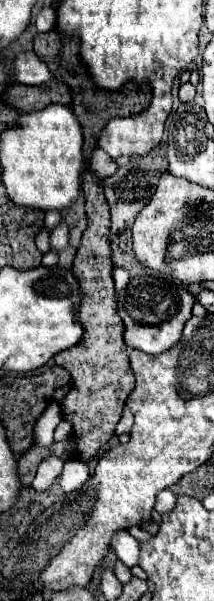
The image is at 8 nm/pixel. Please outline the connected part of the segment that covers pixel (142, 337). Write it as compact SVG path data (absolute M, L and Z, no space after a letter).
M134 276L128 286L118 294L118 314L124 322L124 342L130 348L144 350L146 354L162 354L172 348L182 334L184 322L192 316L194 296L170 282L156 276Z

